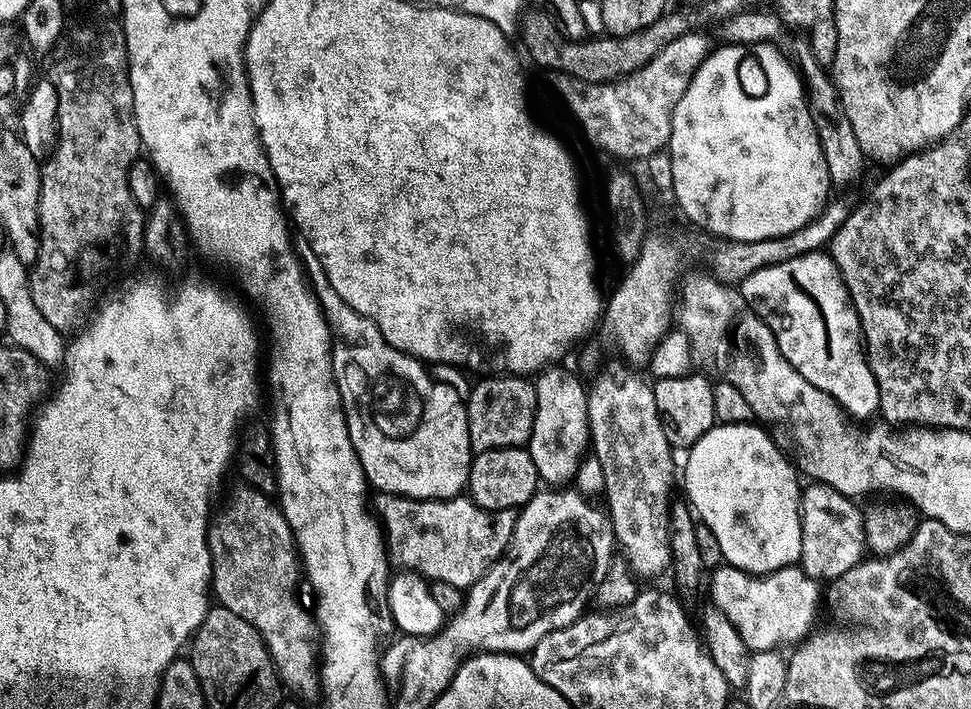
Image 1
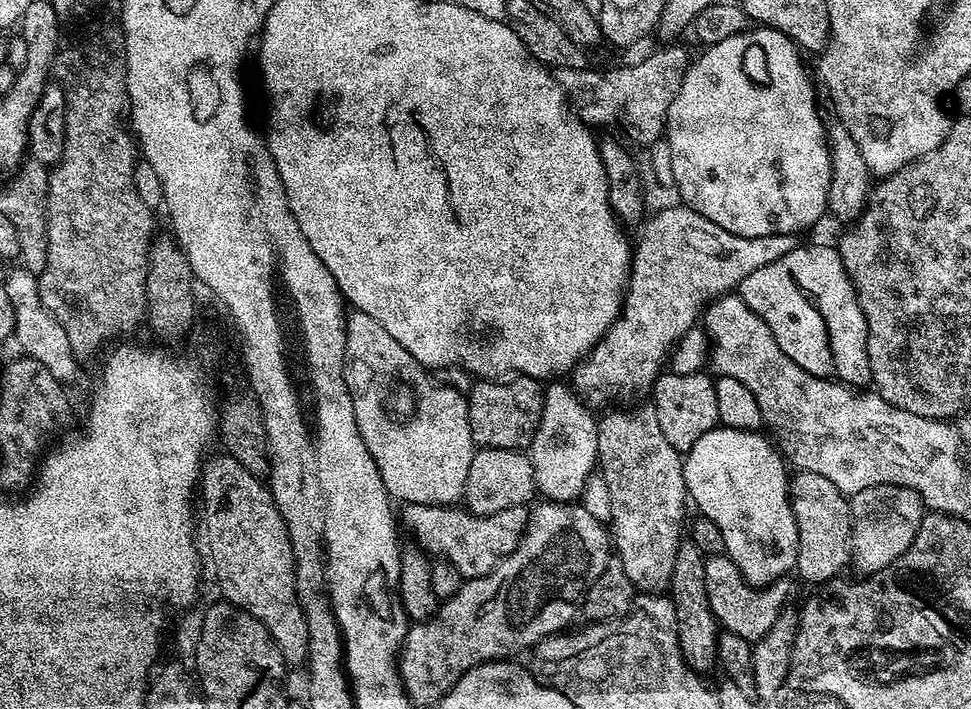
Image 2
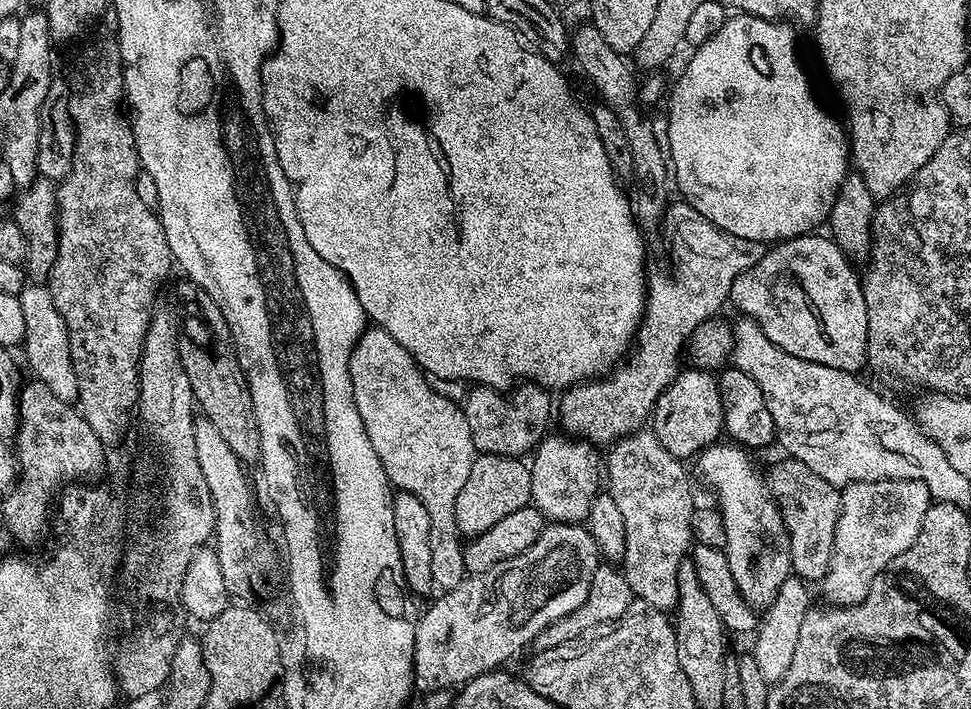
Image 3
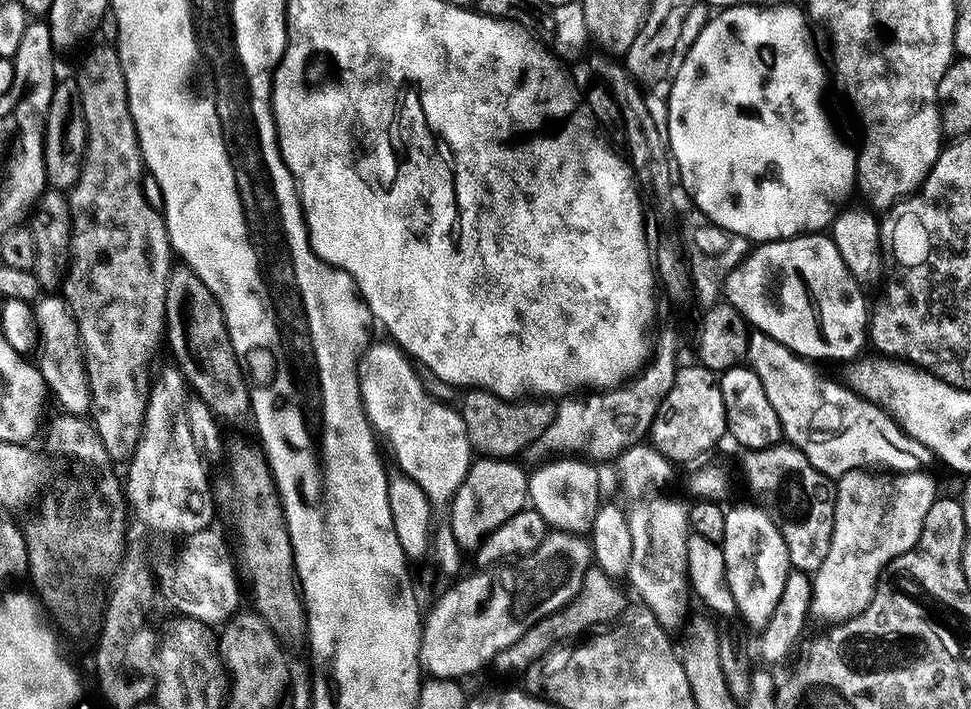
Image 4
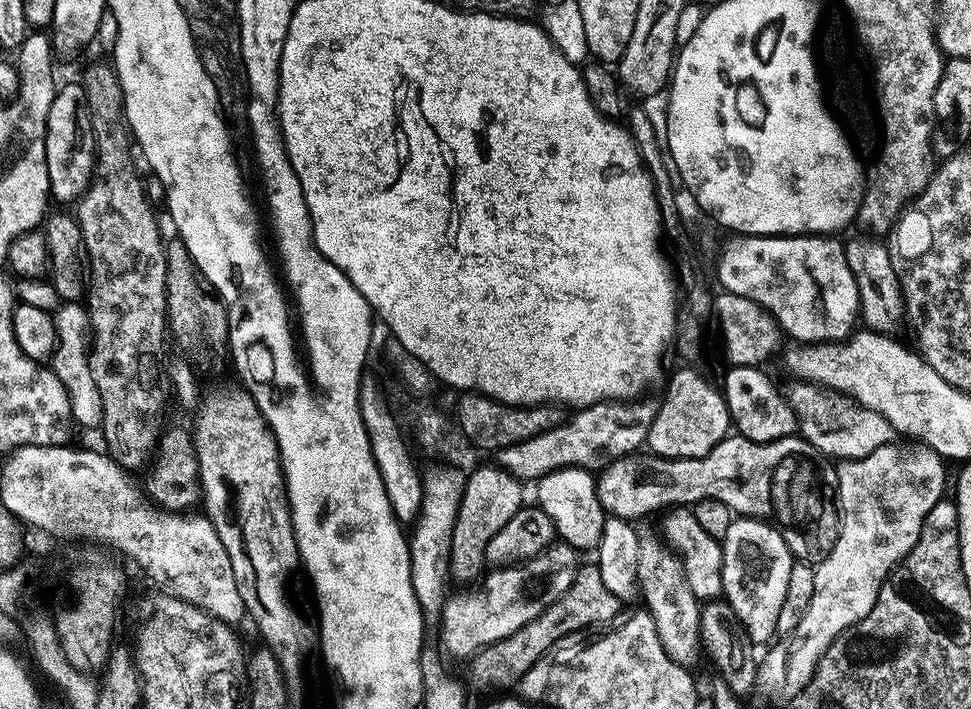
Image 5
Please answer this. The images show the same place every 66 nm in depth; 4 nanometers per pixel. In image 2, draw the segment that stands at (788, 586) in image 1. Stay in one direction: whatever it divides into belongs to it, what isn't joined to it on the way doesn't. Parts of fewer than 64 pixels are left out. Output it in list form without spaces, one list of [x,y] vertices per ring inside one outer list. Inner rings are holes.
[[[727,554],[709,556],[704,565],[710,610],[716,615],[721,629],[738,634],[738,638],[746,638],[749,642],[761,640],[774,626],[778,613],[785,607],[784,599],[788,596],[788,588],[784,582],[767,586],[748,584]]]

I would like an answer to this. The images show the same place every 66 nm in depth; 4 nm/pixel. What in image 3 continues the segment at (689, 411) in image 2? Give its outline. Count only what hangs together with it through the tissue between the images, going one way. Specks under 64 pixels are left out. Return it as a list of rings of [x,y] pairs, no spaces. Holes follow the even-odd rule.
[[[693,366],[688,370],[677,371],[674,382],[666,386],[650,417],[650,428],[656,433],[658,443],[681,462],[687,461],[687,456],[699,457],[705,448],[717,443],[724,432],[722,398],[717,377],[711,371]]]

